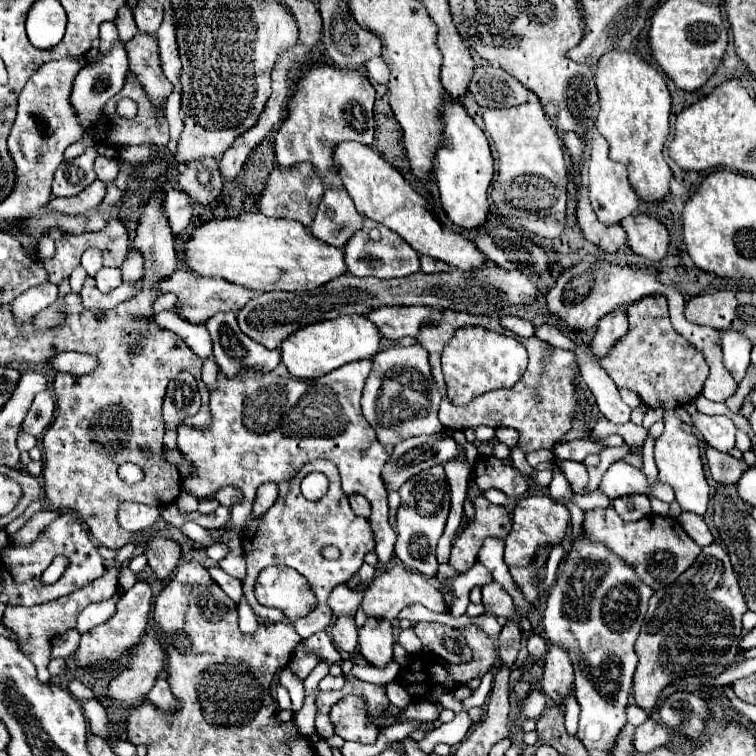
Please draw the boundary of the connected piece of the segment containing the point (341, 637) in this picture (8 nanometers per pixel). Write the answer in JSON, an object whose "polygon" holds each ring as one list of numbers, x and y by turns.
{"polygon":[[338,616,336,618,336,646,344,652,354,652,358,644,358,634,356,634,356,622,352,616]]}

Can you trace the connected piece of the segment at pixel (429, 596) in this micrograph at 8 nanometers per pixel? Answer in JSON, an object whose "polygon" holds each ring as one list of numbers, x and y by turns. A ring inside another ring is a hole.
{"polygon":[[392,566,386,572,382,572,380,576,376,576,376,580,372,582,372,586,366,588,364,600,362,600,362,610,366,612,366,616,378,616,378,618,386,618,386,620,394,620,398,616,398,612,410,604,424,604,426,608,434,610,434,612,444,612,444,596,442,592,422,574,416,574,404,566]]}

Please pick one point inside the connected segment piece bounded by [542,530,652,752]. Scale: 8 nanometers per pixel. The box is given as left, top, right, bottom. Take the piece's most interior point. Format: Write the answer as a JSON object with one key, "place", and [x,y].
{"place":[597,604]}

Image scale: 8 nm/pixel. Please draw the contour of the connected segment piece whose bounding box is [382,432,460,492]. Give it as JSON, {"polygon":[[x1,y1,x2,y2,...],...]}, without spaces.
{"polygon":[[444,432,406,438,404,442,394,446,390,460,384,464,384,486,388,492,398,490,414,474,454,460,458,452,458,444]]}

